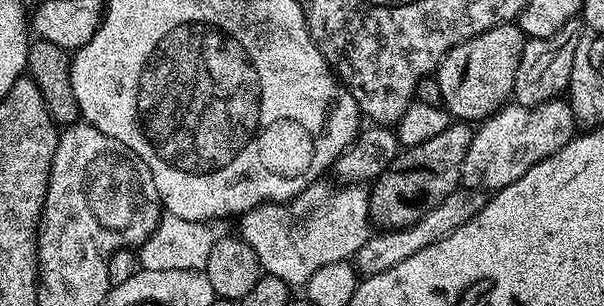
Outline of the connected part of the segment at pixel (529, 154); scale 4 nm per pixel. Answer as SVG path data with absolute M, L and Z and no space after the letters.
M567 99L547 100L533 108L509 103L475 129L472 145L462 162L461 185L485 194L510 186L542 158L550 158L577 135L578 125Z

